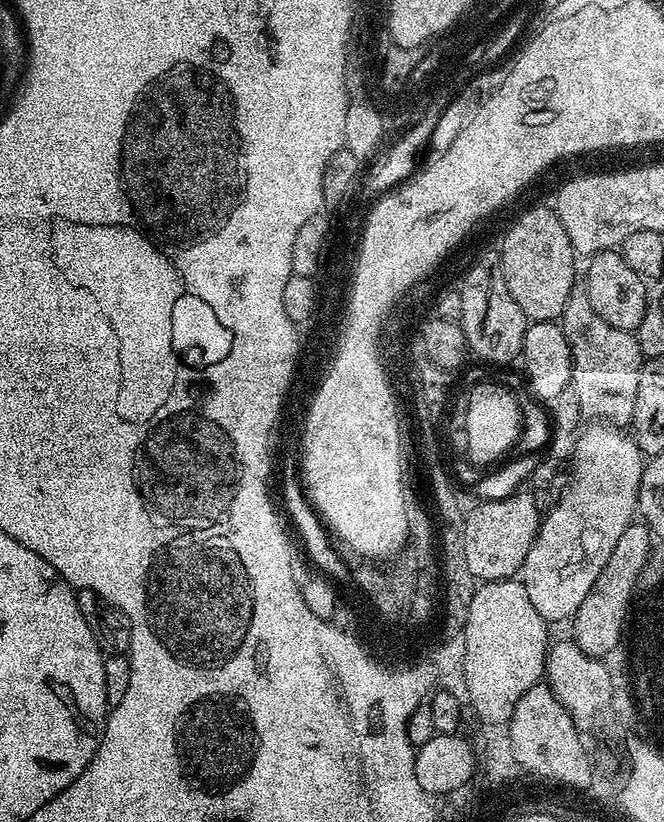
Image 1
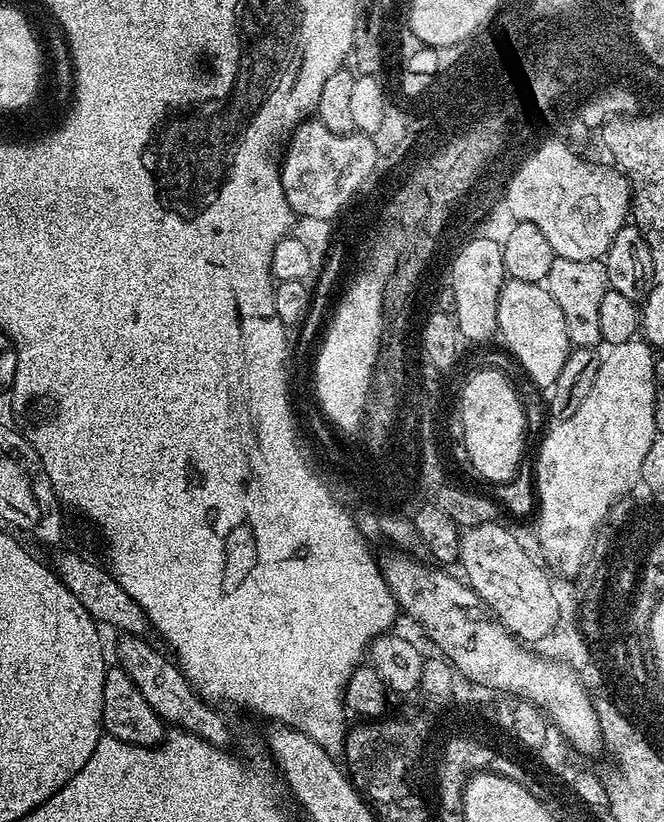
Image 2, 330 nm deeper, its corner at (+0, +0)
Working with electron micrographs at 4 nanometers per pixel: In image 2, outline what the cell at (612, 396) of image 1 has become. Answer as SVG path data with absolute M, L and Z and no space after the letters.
M557 256L550 266L546 287L550 298L554 298L562 309L569 345L572 348L596 348L601 343L602 334L598 326L598 306L602 303L602 297L610 291L603 259L575 260Z

